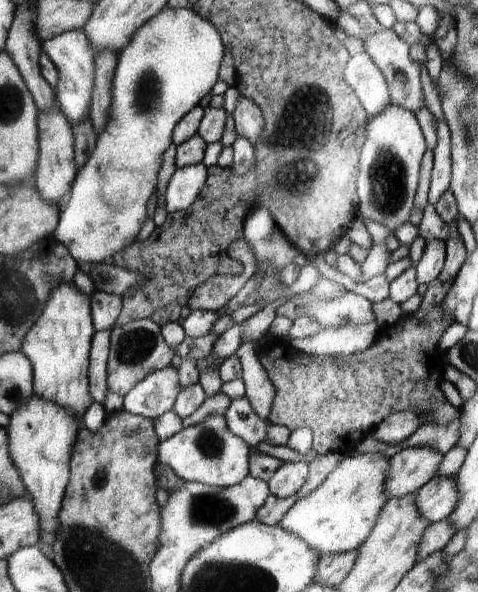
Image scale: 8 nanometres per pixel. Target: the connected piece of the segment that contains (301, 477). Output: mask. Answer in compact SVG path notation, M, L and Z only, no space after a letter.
M300 461L298 463L286 462L278 467L274 475L270 475L269 491L278 498L291 497L305 485L309 478L309 465Z

